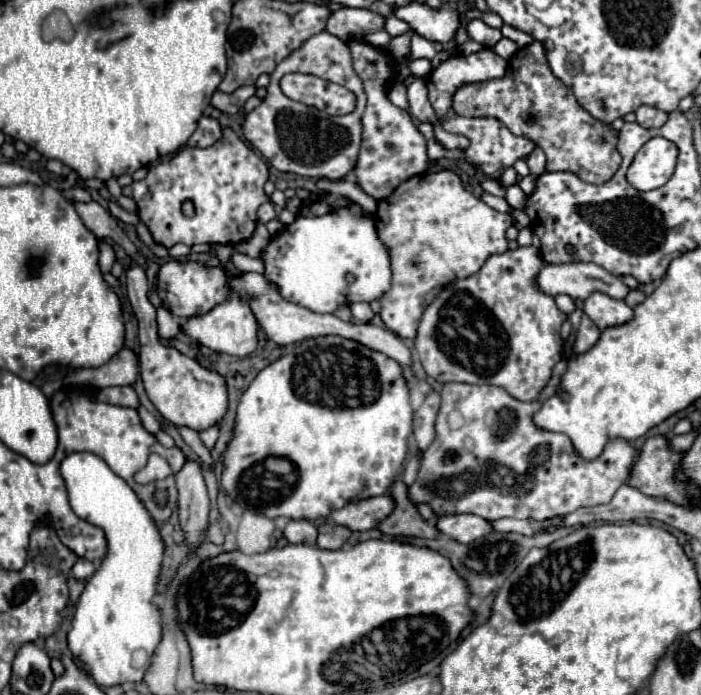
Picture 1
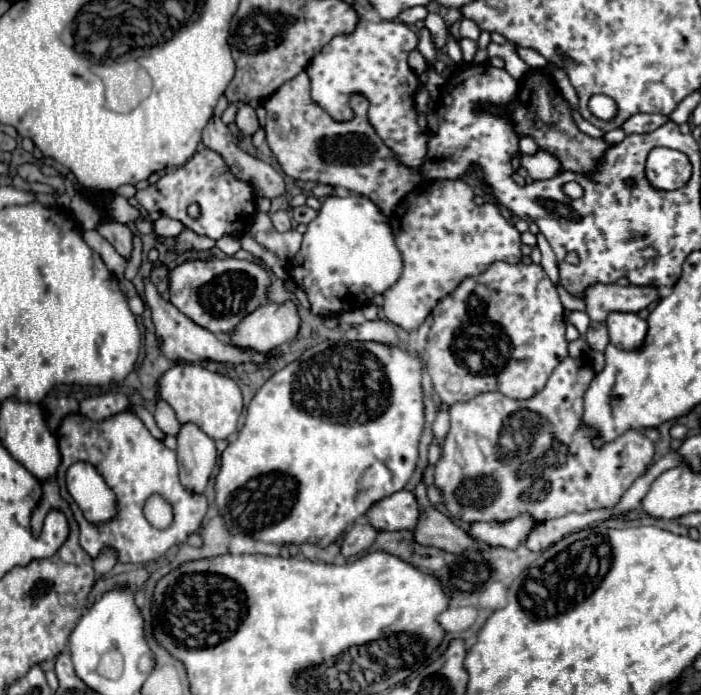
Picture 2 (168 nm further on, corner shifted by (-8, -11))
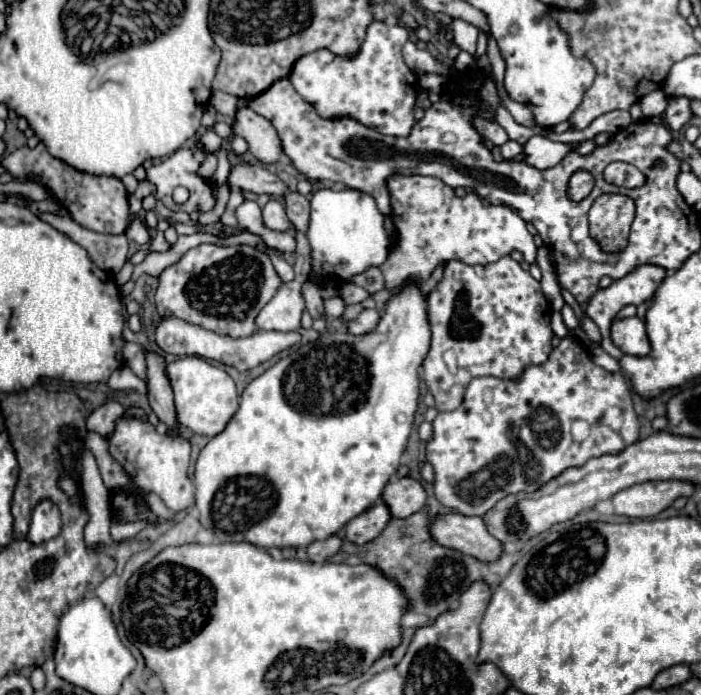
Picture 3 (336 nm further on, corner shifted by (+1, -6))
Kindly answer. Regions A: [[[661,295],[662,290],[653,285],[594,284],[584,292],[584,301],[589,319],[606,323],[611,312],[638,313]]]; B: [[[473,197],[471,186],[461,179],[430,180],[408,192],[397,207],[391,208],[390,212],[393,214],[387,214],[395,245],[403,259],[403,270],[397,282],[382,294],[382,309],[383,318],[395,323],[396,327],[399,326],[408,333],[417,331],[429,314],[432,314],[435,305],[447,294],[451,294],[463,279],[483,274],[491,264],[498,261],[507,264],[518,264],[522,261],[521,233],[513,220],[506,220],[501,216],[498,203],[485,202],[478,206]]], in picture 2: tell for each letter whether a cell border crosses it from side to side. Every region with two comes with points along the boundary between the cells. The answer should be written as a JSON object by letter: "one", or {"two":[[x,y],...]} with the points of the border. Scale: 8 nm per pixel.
{"A":"one","B":"one"}

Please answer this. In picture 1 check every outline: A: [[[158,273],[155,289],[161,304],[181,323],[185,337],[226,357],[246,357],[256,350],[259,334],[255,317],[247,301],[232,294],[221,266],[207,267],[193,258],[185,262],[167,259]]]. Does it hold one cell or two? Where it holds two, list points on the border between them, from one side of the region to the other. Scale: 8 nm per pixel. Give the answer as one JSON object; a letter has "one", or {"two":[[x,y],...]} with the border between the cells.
{"A":{"two":[[232,295],[201,314],[189,316],[181,323]]}}

